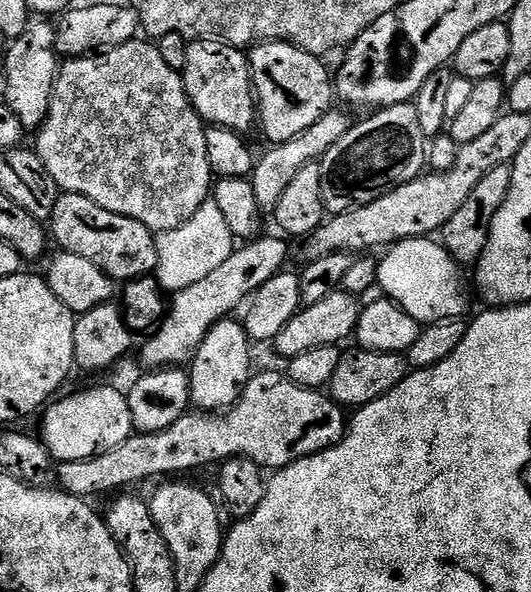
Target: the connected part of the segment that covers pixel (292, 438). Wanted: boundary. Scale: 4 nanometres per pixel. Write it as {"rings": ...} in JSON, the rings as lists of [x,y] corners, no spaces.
{"rings":[[[262,372],[251,375],[244,386],[240,398],[231,408],[208,412],[205,410],[187,410],[168,430],[159,432],[134,432],[120,446],[101,452],[99,456],[84,458],[76,462],[61,462],[56,468],[56,484],[69,496],[102,496],[105,492],[118,494],[130,490],[133,484],[142,484],[145,480],[157,481],[159,478],[178,478],[181,472],[194,472],[197,468],[206,468],[209,464],[221,465],[223,460],[233,456],[243,456],[256,462],[263,470],[286,468],[292,462],[308,458],[317,452],[328,450],[346,437],[348,416],[341,404],[330,399],[325,391],[301,388],[285,375],[278,372]]]}

